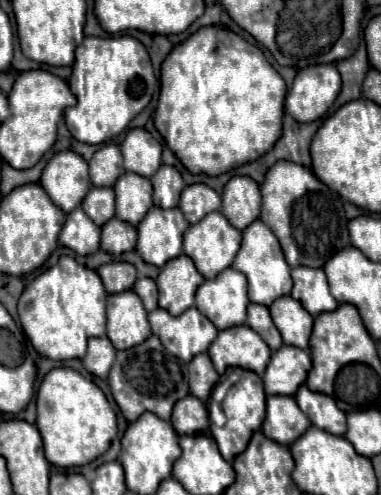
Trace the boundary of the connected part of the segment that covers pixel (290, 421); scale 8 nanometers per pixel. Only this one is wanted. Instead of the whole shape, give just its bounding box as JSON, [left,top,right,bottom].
[262,397,310,445]

